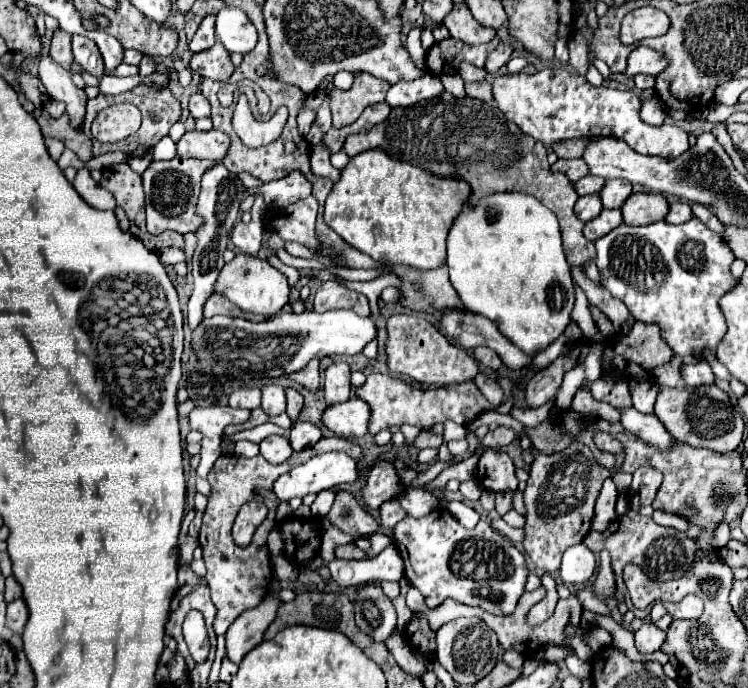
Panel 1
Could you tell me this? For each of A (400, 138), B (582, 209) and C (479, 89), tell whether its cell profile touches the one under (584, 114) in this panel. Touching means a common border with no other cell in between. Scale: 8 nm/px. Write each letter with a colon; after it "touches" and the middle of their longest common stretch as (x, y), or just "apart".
A: touches (519, 127)
B: apart
C: touches (492, 92)

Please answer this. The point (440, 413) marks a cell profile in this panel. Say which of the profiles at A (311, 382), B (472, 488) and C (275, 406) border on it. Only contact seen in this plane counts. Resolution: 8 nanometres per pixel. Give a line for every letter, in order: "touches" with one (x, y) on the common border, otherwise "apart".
A: apart
B: apart
C: apart

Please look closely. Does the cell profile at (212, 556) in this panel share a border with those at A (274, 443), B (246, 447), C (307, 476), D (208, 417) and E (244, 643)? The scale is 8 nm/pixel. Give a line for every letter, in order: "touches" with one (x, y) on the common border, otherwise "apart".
A: touches (273, 463)
B: touches (246, 457)
C: touches (281, 475)
D: touches (212, 464)
E: touches (245, 611)

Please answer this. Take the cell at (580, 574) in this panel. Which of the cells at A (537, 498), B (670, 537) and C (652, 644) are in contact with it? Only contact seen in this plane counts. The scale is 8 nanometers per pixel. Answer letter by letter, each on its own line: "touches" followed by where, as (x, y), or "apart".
A: touches (562, 556)
B: touches (590, 548)
C: apart

